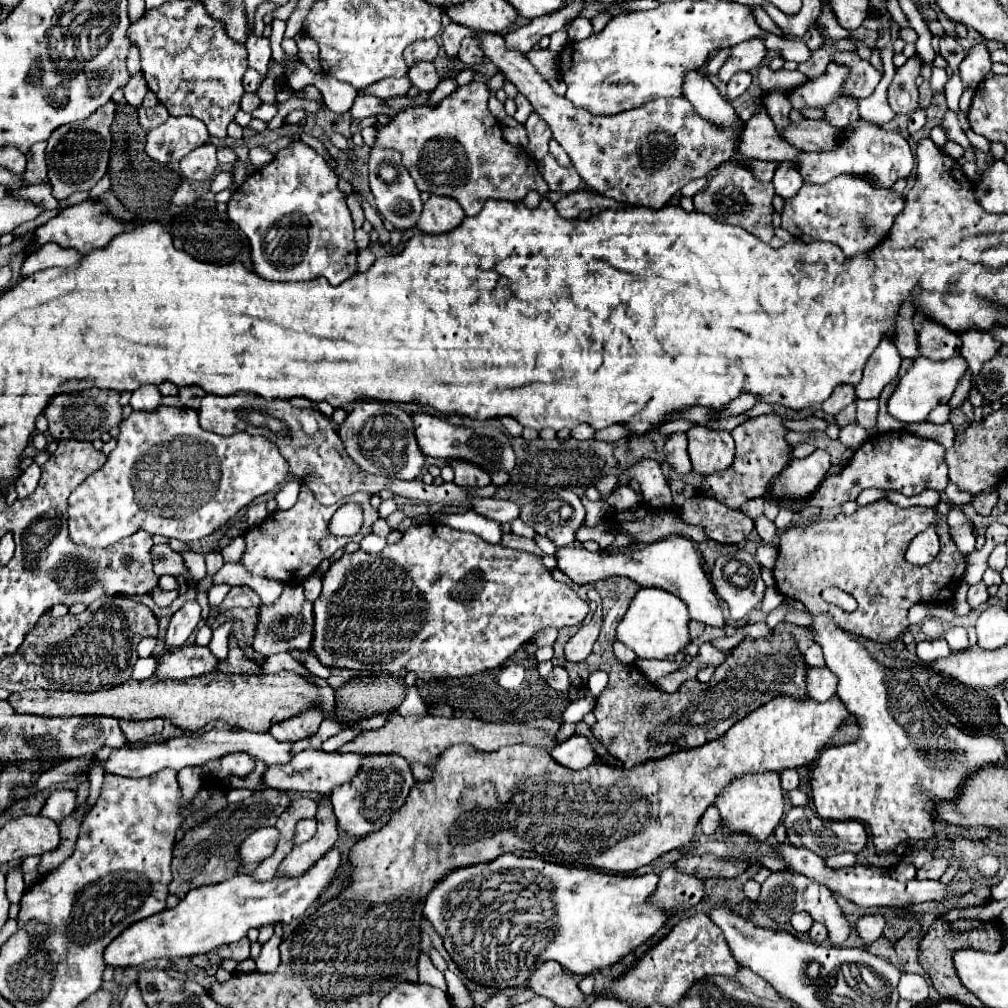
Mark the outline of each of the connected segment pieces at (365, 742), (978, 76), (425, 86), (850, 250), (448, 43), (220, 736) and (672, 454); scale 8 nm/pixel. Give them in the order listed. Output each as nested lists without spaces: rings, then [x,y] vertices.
[[[394,715],[384,727],[380,729],[372,729],[362,733],[356,741],[344,745],[340,749],[340,753],[346,751],[354,751],[354,753],[398,753],[402,757],[406,757],[410,763],[420,763],[420,765],[428,765],[434,767],[434,763],[438,761],[438,757],[450,749],[456,743],[466,743],[470,747],[474,747],[476,751],[496,751],[502,745],[512,745],[512,743],[528,743],[528,745],[538,745],[544,749],[554,749],[556,741],[552,737],[546,735],[546,731],[530,727],[528,723],[486,723],[480,719],[468,719],[468,717],[432,717],[432,715],[412,715],[412,717],[402,717],[402,715]]]
[[[978,43],[974,45],[974,49],[970,51],[970,55],[960,63],[960,79],[966,87],[972,87],[972,85],[978,85],[986,73],[990,71],[990,55],[988,55],[988,49],[984,43]]]
[[[416,63],[412,69],[408,69],[408,79],[412,81],[414,87],[422,89],[422,91],[432,91],[438,85],[438,73],[434,63]]]
[[[840,175],[826,185],[804,183],[798,195],[786,201],[782,211],[782,227],[798,241],[830,241],[846,255],[874,249],[890,231],[894,217],[902,211],[904,197],[892,189],[878,189],[864,177]]]
[[[458,23],[446,25],[446,29],[442,33],[442,47],[444,47],[448,59],[456,59],[458,49],[460,49],[460,41],[464,37],[470,37],[470,35],[472,35],[472,31],[464,25],[458,25]]]
[[[212,729],[206,731],[204,735],[198,737],[174,737],[168,739],[164,743],[152,743],[152,745],[144,745],[140,749],[114,749],[108,759],[100,759],[100,757],[92,757],[90,765],[80,769],[80,775],[90,775],[90,771],[96,765],[102,765],[104,773],[112,773],[112,775],[122,775],[122,777],[148,777],[154,775],[162,769],[174,769],[180,771],[184,767],[202,767],[214,759],[220,759],[224,755],[230,753],[246,753],[250,755],[254,761],[262,761],[266,767],[270,765],[284,765],[290,763],[292,759],[292,743],[280,743],[276,741],[270,733],[250,733],[250,731],[234,731],[234,729]]]
[[[674,433],[664,445],[664,455],[666,463],[678,473],[678,475],[688,475],[692,473],[692,463],[686,451],[686,435],[684,433]]]

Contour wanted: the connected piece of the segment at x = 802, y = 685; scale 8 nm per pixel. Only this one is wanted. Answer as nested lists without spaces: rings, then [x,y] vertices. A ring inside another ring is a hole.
[[[608,577],[594,583],[592,587],[604,597],[602,635],[596,641],[592,655],[586,661],[582,661],[582,665],[568,665],[568,661],[562,657],[562,651],[578,629],[564,627],[558,631],[558,639],[554,643],[554,661],[568,671],[570,683],[576,689],[586,687],[588,675],[594,671],[606,671],[610,675],[610,681],[606,689],[600,693],[594,707],[594,715],[598,721],[592,733],[614,757],[618,757],[624,763],[626,769],[648,759],[666,757],[678,749],[692,749],[704,745],[706,741],[718,739],[736,721],[744,719],[748,713],[772,701],[778,695],[790,695],[794,699],[808,697],[808,665],[804,655],[798,653],[796,641],[790,633],[772,633],[766,639],[742,641],[728,655],[728,659],[714,671],[708,683],[690,679],[676,693],[664,693],[656,689],[640,671],[636,671],[634,665],[620,663],[612,649],[612,643],[616,639],[616,627],[624,617],[624,611],[628,609],[630,601],[638,593],[638,583],[626,577]]]

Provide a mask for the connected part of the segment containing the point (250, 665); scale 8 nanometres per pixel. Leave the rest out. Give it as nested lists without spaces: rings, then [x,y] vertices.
[[[234,639],[230,641],[230,653],[228,653],[228,659],[226,661],[220,661],[218,669],[222,673],[258,673],[260,671],[260,665],[254,663],[254,661],[248,661],[244,655],[242,655],[242,649],[234,643]]]

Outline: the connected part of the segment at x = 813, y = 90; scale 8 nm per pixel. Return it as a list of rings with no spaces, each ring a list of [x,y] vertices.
[[[830,63],[826,75],[804,83],[802,87],[798,87],[790,93],[794,109],[796,111],[800,111],[802,107],[820,107],[822,109],[822,107],[830,105],[832,101],[842,97],[842,85],[844,85],[846,77],[848,77],[848,67]]]

